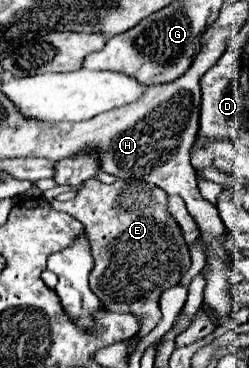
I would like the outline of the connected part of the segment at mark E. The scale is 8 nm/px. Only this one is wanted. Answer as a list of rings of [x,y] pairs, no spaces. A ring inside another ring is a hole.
[[[91,178],[81,184],[73,200],[53,200],[53,206],[57,210],[67,210],[87,228],[95,260],[89,274],[89,288],[101,300],[103,308],[117,314],[129,312],[137,316],[141,324],[137,336],[147,336],[161,322],[161,292],[179,284],[191,268],[189,246],[181,226],[173,220],[167,208],[167,194],[143,180],[117,178],[107,186]]]

